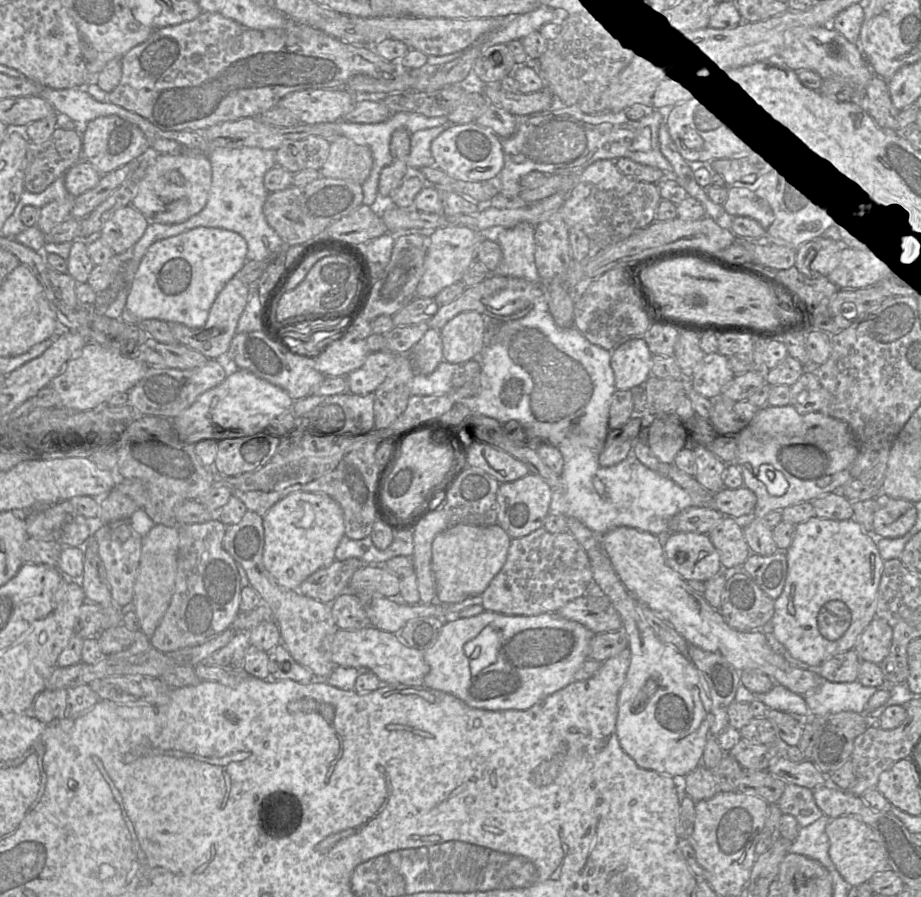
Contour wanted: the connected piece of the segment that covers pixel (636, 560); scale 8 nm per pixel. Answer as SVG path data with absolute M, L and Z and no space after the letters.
M616 527L601 538L601 548L626 590L650 608L658 617L670 624L689 644L704 651L719 653L738 671L758 670L798 695L815 690L822 678L817 669L797 665L789 657L784 657L771 647L774 640L770 631L756 630L742 632L731 628L718 610L712 608L703 597L689 586L680 574L666 562L664 537L630 527Z

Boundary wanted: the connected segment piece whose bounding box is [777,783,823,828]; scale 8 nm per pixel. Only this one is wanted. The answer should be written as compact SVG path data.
M791 783L786 784L777 804L783 814L796 818L800 828L812 824L823 815L815 803L812 790Z

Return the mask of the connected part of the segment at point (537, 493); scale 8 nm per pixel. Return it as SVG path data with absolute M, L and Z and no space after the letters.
M529 473L513 482L500 483L496 500L498 503L497 524L511 539L524 537L543 527L552 497L551 487L539 476Z

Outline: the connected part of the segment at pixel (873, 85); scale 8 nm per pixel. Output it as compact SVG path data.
M877 75L872 77L865 89L865 110L879 127L898 131L900 111L891 101L887 81Z

